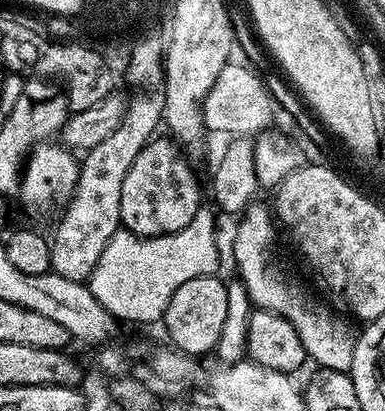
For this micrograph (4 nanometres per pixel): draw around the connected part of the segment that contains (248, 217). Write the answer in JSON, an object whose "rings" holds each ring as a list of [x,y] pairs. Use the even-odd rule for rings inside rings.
{"rings":[[[250,202],[246,204],[244,211],[240,213],[239,219],[237,220],[241,221],[238,222],[237,233],[233,236],[233,260],[237,263],[238,272],[236,272],[236,275],[239,277],[243,287],[247,290],[250,301],[258,309],[279,314],[283,318],[287,318],[287,322],[291,322],[291,326],[295,326],[295,334],[299,334],[299,342],[303,342],[305,355],[312,363],[314,360],[314,365],[330,368],[331,370],[339,370],[340,372],[348,372],[351,362],[355,358],[355,328],[354,332],[352,328],[354,325],[340,311],[337,311],[338,313],[332,312],[331,309],[324,308],[321,304],[312,304],[301,293],[299,285],[285,280],[284,270],[273,261],[273,243],[277,240],[278,232],[278,229],[275,227],[274,213],[271,211],[270,205],[268,208],[265,204],[257,203]]]}

